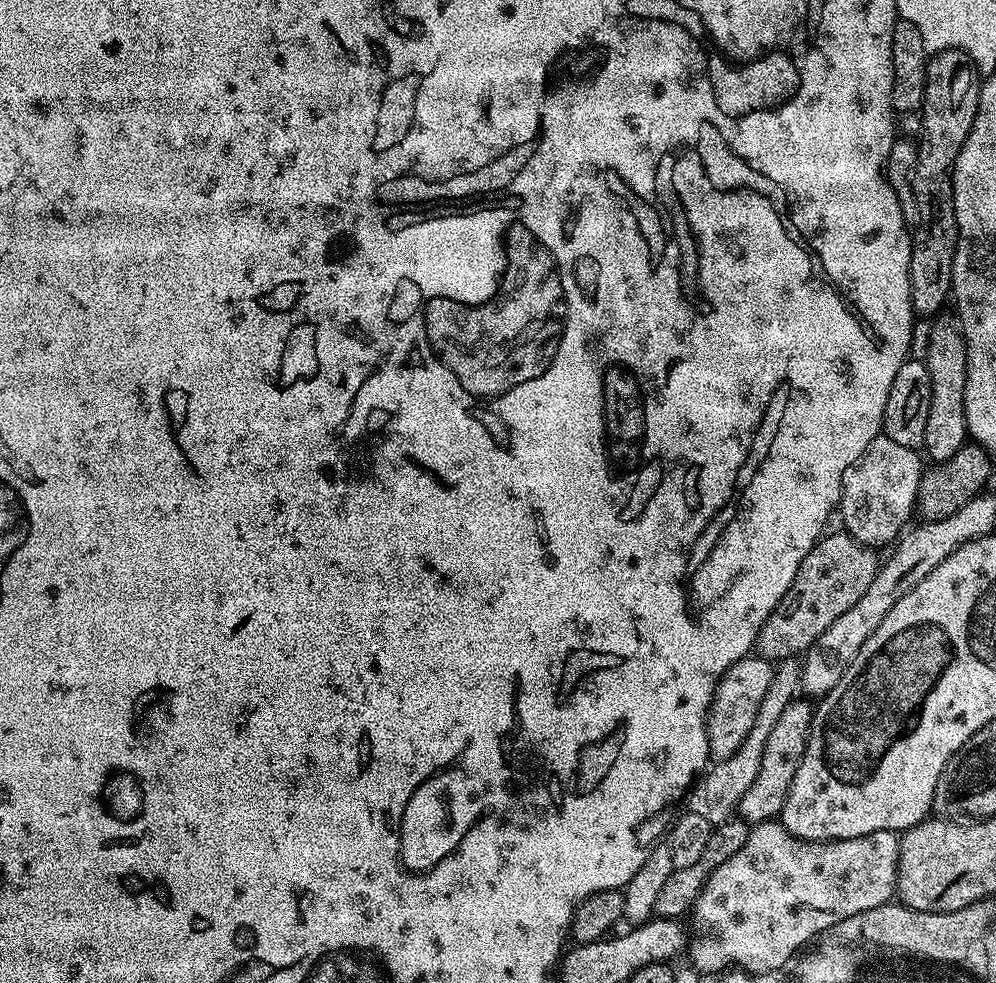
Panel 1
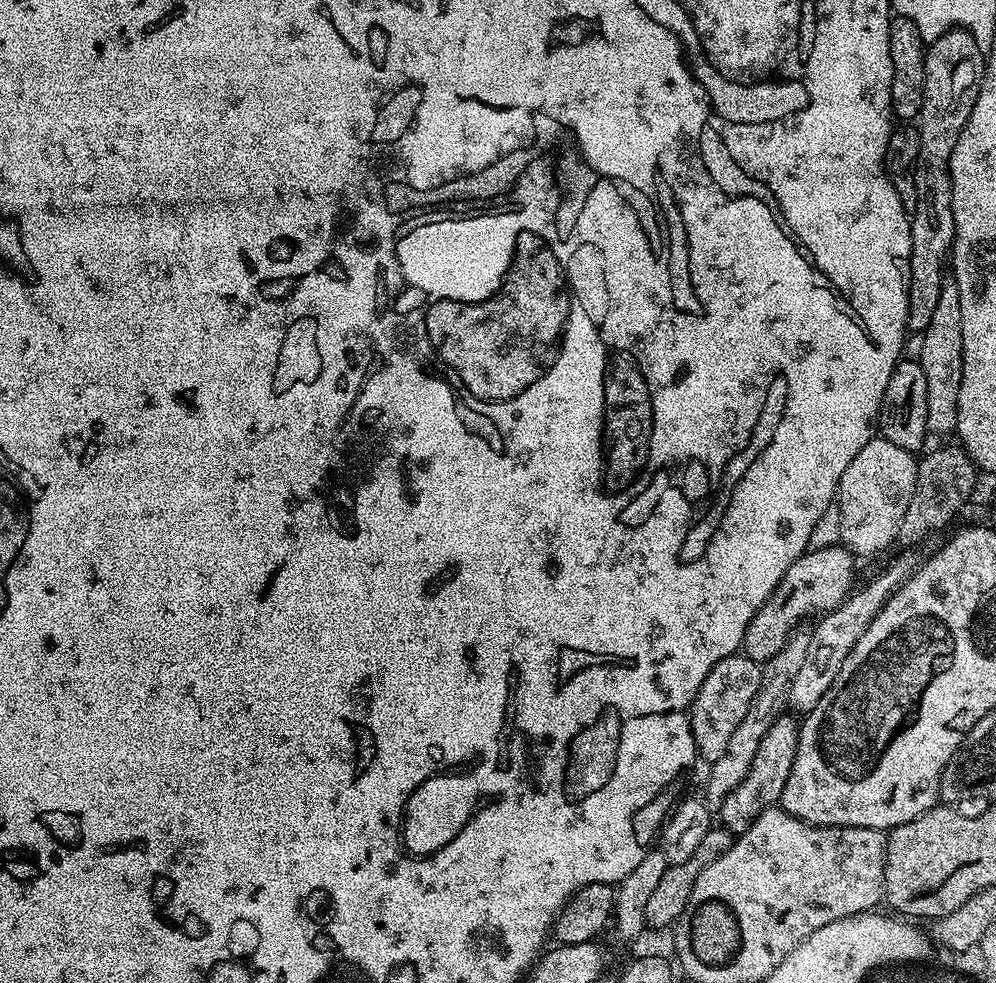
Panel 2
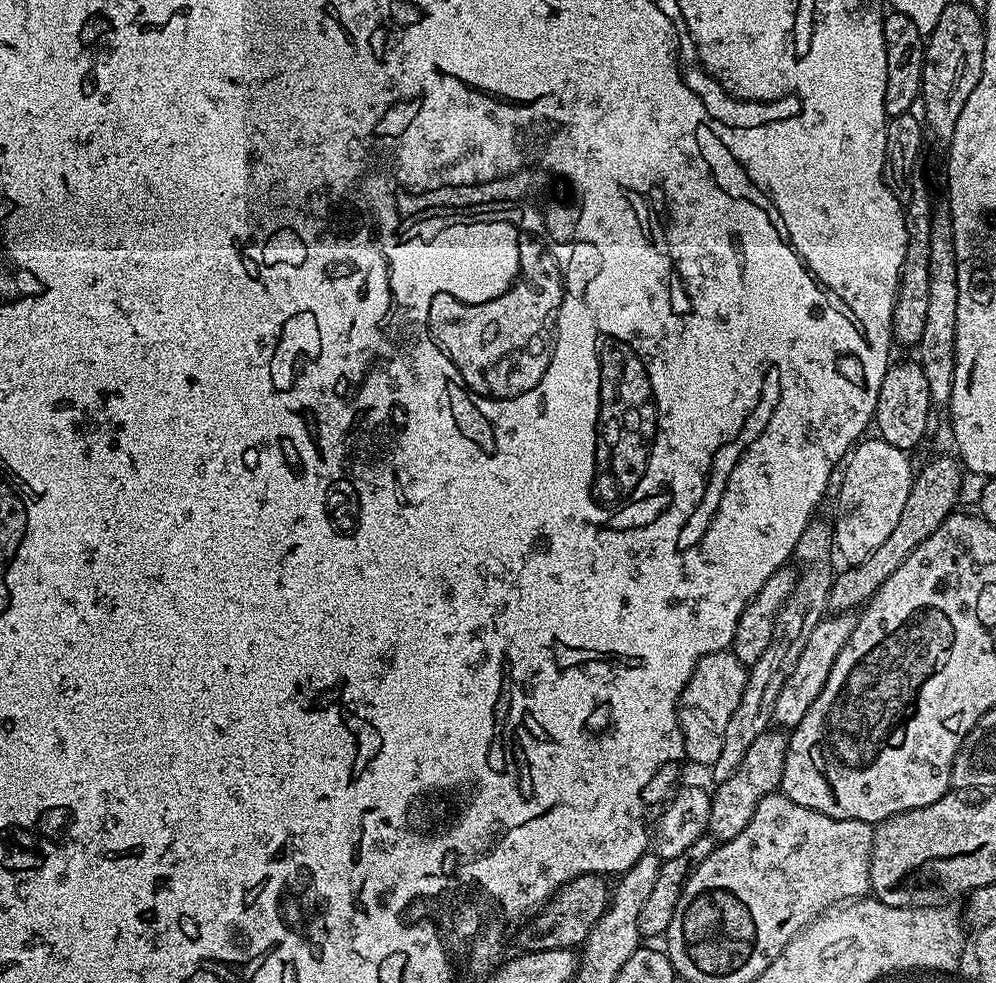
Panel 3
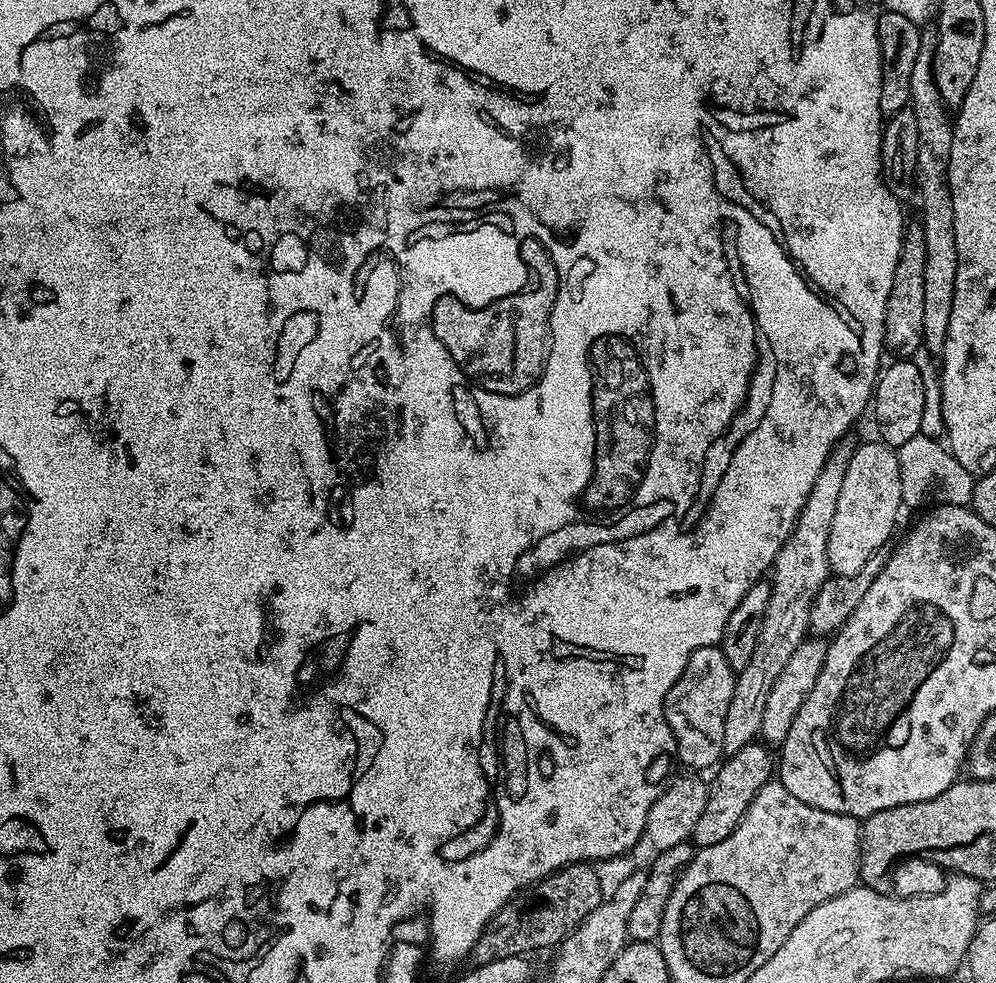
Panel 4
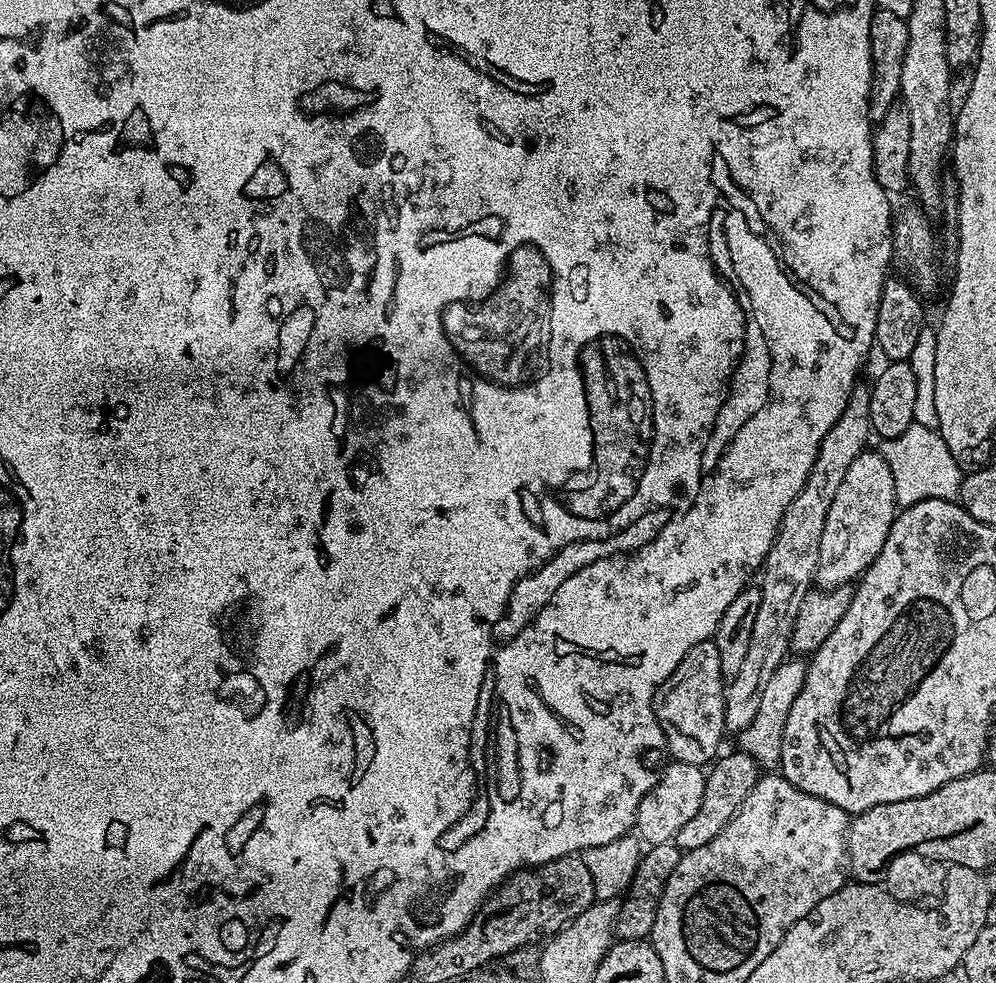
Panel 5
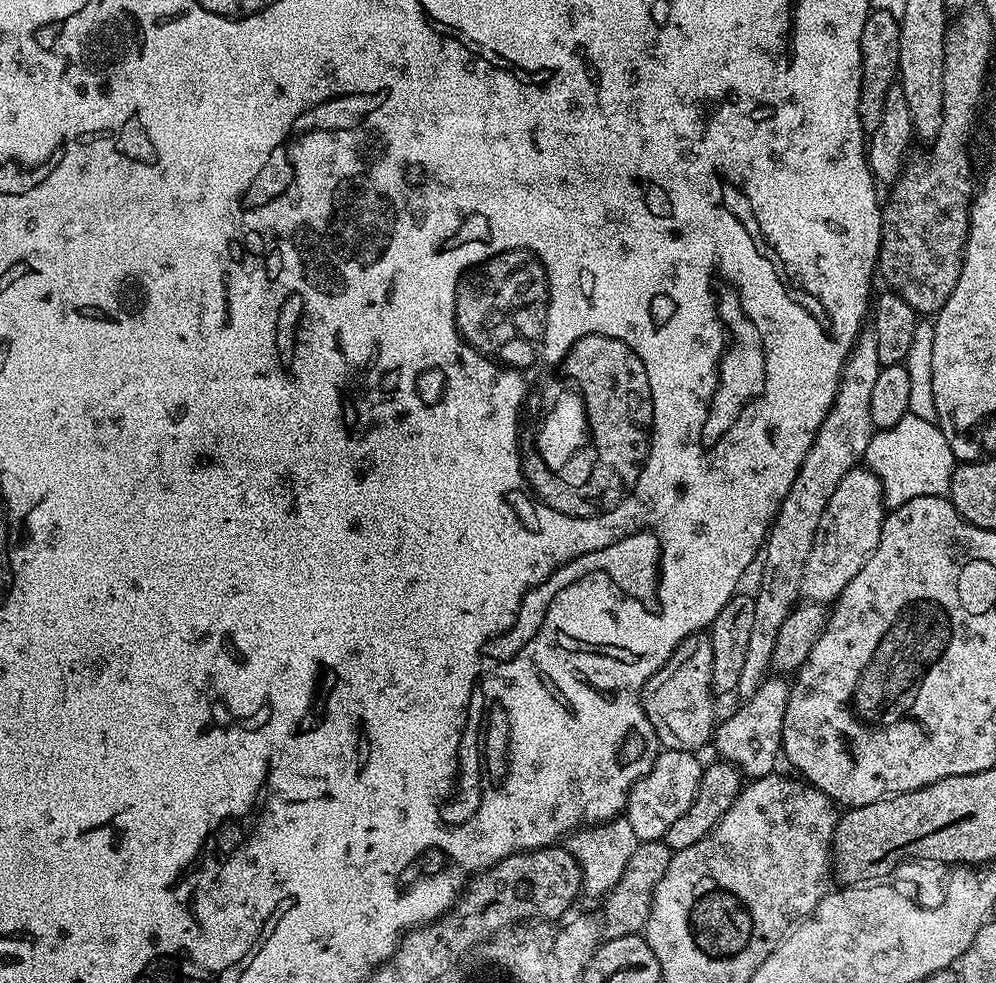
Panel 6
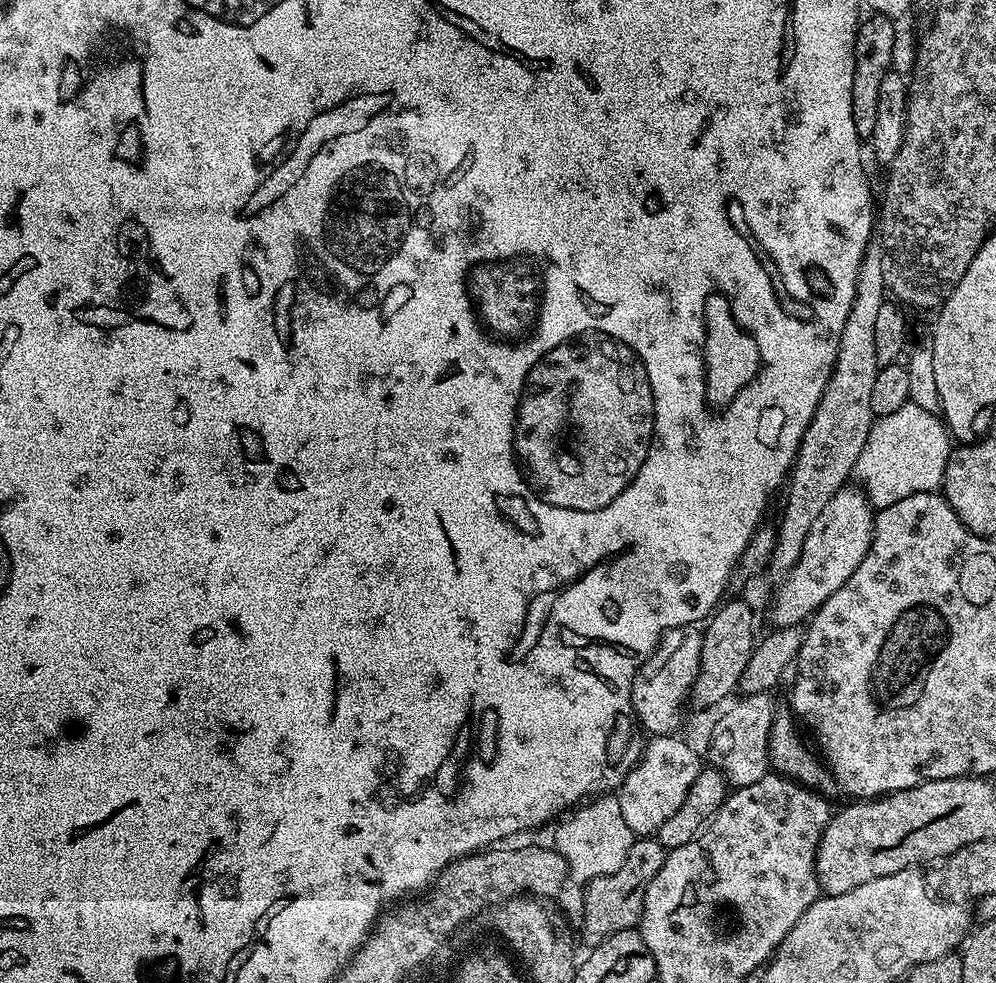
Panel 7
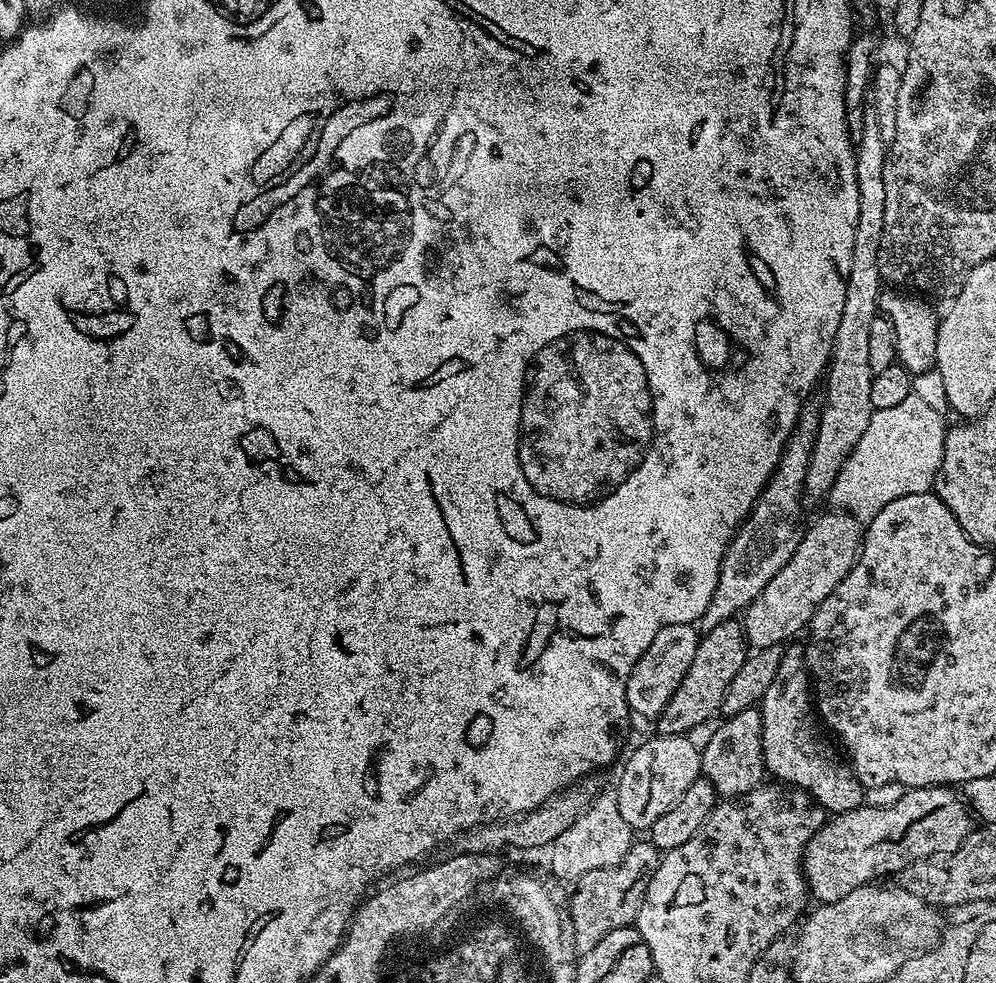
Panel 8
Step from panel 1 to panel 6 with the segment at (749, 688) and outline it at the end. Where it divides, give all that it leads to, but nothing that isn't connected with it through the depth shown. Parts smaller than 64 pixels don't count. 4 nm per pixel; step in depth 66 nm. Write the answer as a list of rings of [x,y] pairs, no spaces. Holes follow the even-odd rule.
[[[698,631],[687,636],[667,662],[645,682],[640,701],[650,726],[654,726],[654,734],[664,748],[699,753],[700,748],[707,744],[709,747],[718,723],[716,708],[712,705],[713,662],[711,635]]]

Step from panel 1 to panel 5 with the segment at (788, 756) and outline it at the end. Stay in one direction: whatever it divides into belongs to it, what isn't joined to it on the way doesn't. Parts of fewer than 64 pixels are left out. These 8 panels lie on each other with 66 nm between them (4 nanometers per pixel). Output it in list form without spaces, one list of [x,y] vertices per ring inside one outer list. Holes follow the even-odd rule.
[[[733,750],[729,756],[723,756],[707,769],[704,778],[706,790],[702,790],[702,802],[698,805],[694,818],[690,818],[690,822],[686,822],[678,830],[674,843],[680,847],[681,853],[698,850],[698,846],[706,846],[706,842],[712,841],[717,834],[722,834],[722,830],[726,830],[726,822],[734,818],[738,806],[746,802],[746,794],[754,790],[762,775],[760,765],[754,762],[754,758],[750,758],[750,754]]]

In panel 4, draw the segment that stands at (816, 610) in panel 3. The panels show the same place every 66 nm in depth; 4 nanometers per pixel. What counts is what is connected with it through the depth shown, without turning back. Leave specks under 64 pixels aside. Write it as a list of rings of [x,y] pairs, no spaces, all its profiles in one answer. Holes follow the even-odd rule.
[[[848,438],[841,440],[826,458],[826,466],[822,466],[822,474],[818,474],[814,481],[814,490],[810,490],[810,498],[806,498],[806,506],[802,506],[790,538],[786,538],[771,566],[772,593],[766,614],[762,618],[762,630],[758,630],[758,646],[754,646],[754,654],[746,670],[738,673],[734,698],[730,698],[730,710],[726,710],[725,753],[742,750],[742,746],[753,743],[759,737],[762,713],[766,711],[766,697],[778,674],[786,670],[786,662],[794,654],[794,650],[798,650],[798,646],[809,635],[808,619],[812,603],[830,575],[826,542],[830,542],[830,521],[834,519],[838,493],[842,491],[846,466],[850,466],[854,451],[854,444],[850,441]]]

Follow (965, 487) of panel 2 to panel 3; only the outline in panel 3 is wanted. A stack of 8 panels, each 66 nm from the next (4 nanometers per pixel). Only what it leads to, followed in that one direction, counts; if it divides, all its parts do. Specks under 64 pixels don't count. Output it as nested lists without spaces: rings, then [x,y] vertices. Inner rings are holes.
[[[952,454],[936,456],[933,460],[926,461],[921,468],[919,465],[912,478],[910,498],[906,498],[906,506],[902,509],[898,526],[894,526],[890,538],[886,538],[886,542],[882,542],[882,546],[878,546],[878,550],[874,550],[870,558],[855,566],[845,567],[845,572],[837,571],[833,575],[828,595],[828,606],[833,613],[863,609],[882,586],[882,582],[886,582],[886,578],[890,578],[890,574],[894,574],[894,570],[898,570],[898,566],[902,566],[902,562],[910,558],[913,550],[926,542],[926,538],[930,538],[930,534],[934,534],[934,530],[938,530],[938,526],[942,526],[942,522],[946,522],[946,518],[957,511],[964,473],[965,469],[959,459]]]

